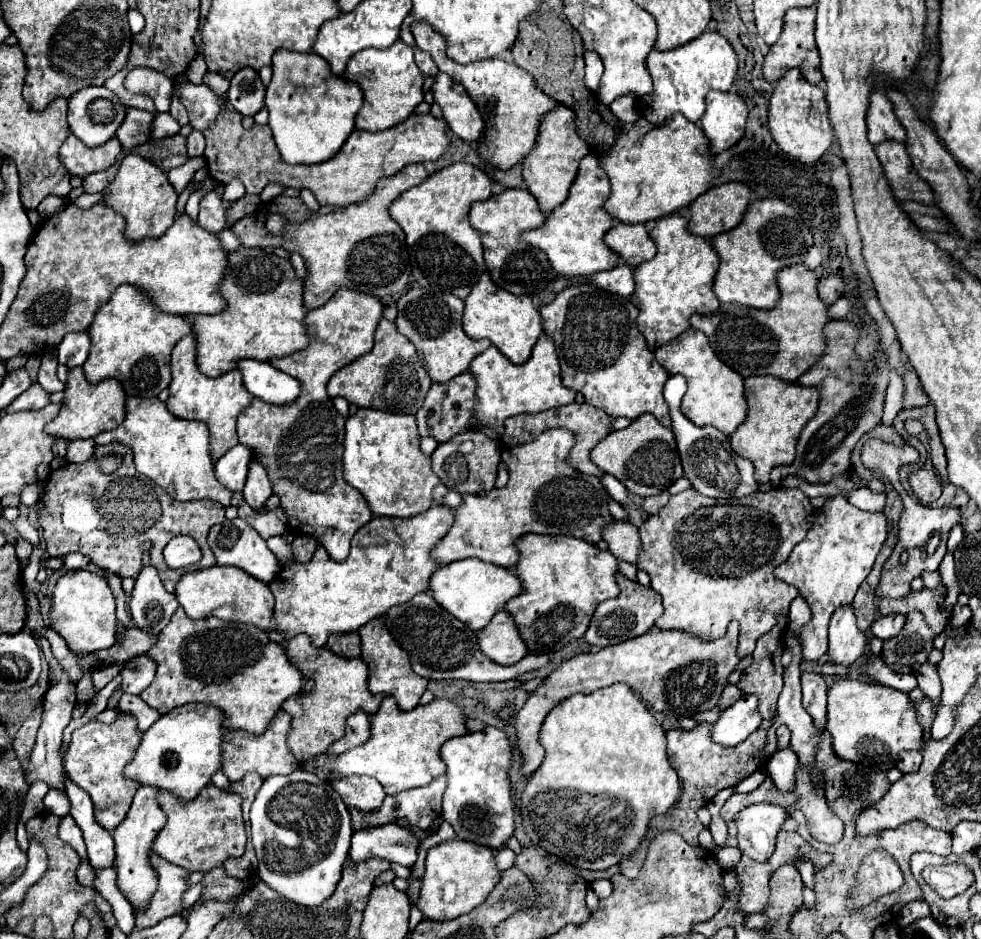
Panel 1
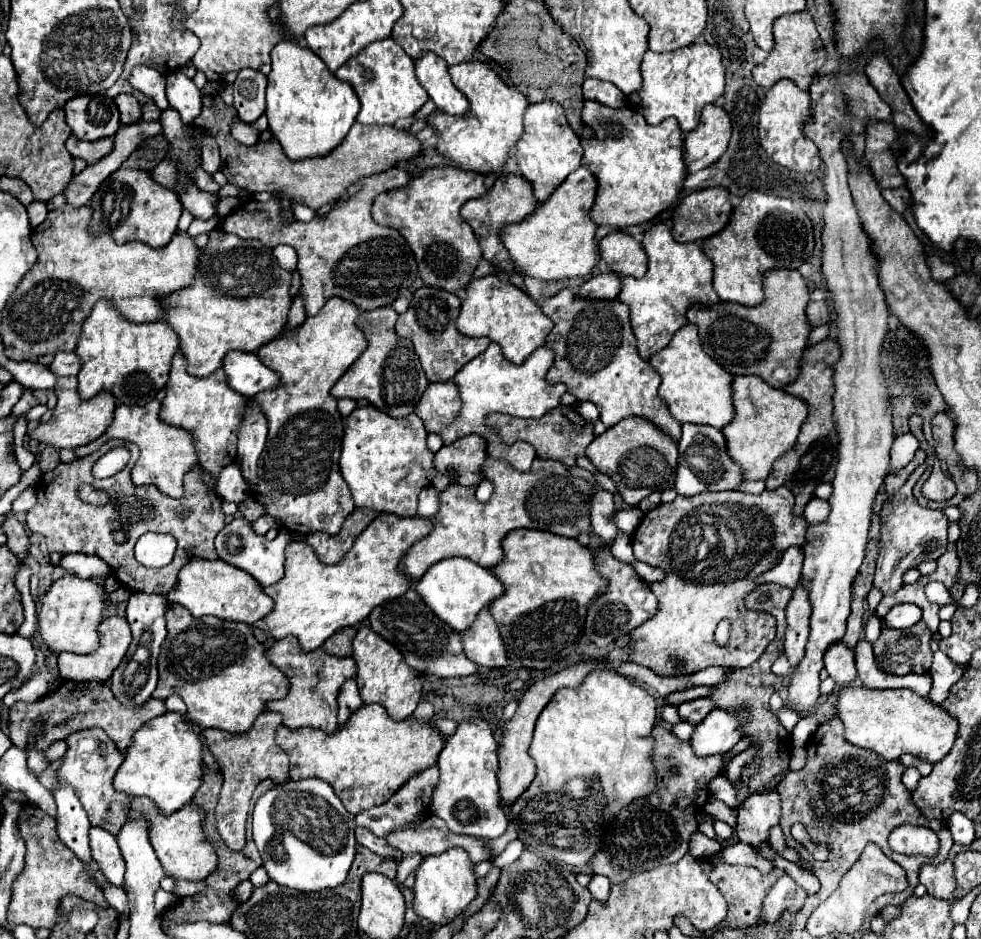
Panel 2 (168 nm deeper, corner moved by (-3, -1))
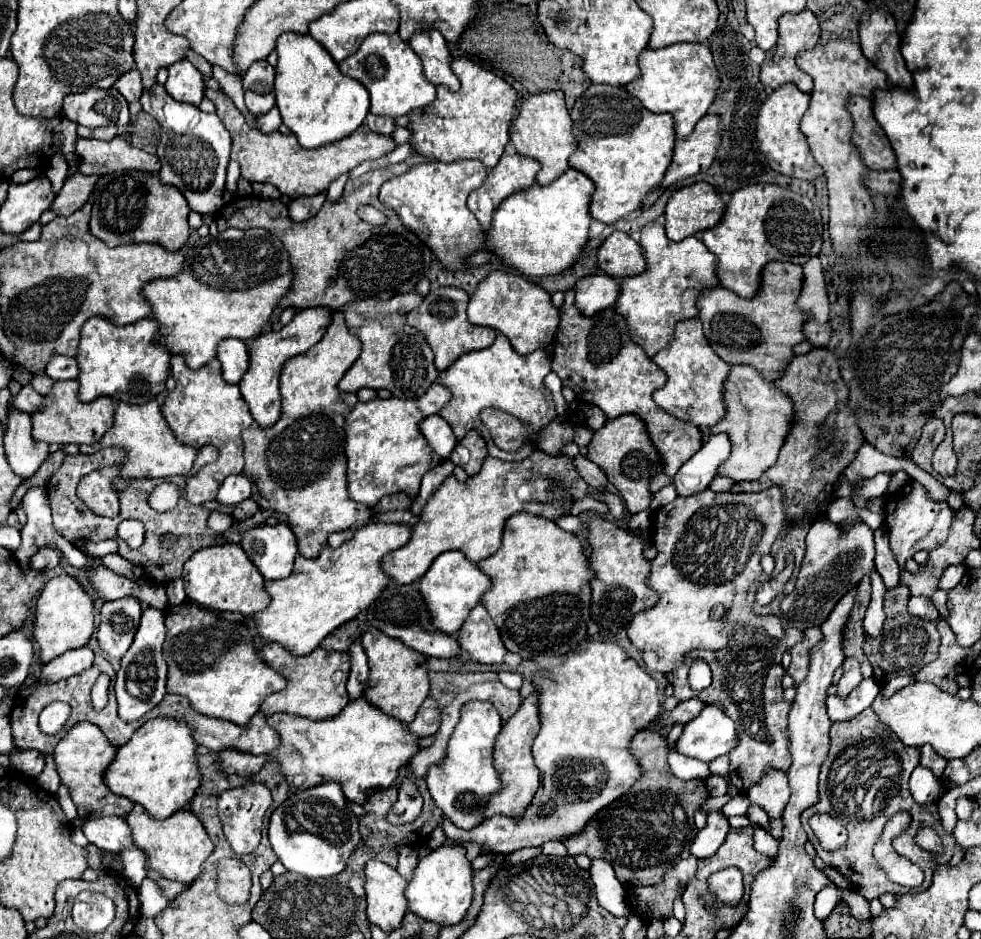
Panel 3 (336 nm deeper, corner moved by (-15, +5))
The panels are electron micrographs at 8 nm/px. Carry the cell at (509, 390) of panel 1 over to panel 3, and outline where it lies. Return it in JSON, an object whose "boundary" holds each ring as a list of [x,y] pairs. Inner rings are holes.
{"boundary":[[[499,334],[497,340],[489,348],[463,354],[451,368],[447,368],[447,372],[439,374],[439,382],[443,382],[443,386],[451,388],[451,392],[453,392],[451,404],[447,404],[447,408],[443,408],[443,412],[439,412],[439,416],[443,416],[449,422],[457,440],[461,440],[469,430],[475,428],[483,434],[489,456],[505,460],[505,462],[521,462],[535,452],[535,446],[525,444],[519,452],[503,452],[491,440],[491,434],[487,432],[479,414],[483,408],[495,406],[495,408],[511,412],[513,416],[523,420],[531,428],[531,432],[543,428],[545,424],[549,424],[555,418],[553,396],[543,384],[543,378],[549,372],[551,372],[551,358],[545,350],[535,350],[533,354],[519,356],[511,348],[509,340],[503,334]]]}

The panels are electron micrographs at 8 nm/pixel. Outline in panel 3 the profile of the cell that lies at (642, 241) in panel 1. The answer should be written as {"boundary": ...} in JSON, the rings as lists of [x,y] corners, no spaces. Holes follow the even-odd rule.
{"boundary":[[[613,232],[597,252],[599,268],[605,274],[625,278],[645,272],[645,256],[639,246],[627,232]]]}

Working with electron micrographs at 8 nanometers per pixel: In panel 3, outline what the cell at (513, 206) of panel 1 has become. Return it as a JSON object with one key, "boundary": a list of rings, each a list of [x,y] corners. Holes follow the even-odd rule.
{"boundary":[[[501,156],[499,164],[493,170],[489,170],[485,184],[473,190],[467,200],[467,206],[477,216],[483,232],[489,232],[495,208],[499,208],[501,202],[507,200],[507,196],[535,186],[539,170],[539,162],[531,160],[529,156]]]}

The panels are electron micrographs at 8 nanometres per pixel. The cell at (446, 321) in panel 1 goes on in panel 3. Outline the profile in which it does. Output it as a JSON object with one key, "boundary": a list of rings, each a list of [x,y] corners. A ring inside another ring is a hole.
{"boundary":[[[439,286],[439,288],[433,288],[423,298],[423,302],[407,314],[407,324],[417,328],[419,332],[423,332],[425,340],[433,348],[435,366],[437,366],[439,372],[447,370],[465,352],[483,350],[483,348],[491,346],[497,338],[495,330],[485,328],[485,326],[475,326],[467,320],[467,314],[465,314],[467,302],[469,302],[469,294],[465,290],[453,288],[453,286]]]}

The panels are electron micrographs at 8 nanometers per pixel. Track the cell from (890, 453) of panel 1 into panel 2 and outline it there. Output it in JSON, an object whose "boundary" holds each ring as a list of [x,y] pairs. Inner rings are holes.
{"boundary":[[[925,464],[917,466],[907,482],[893,494],[891,500],[885,502],[881,508],[881,540],[879,540],[879,558],[877,558],[877,570],[875,570],[875,586],[883,594],[895,594],[903,582],[901,576],[909,568],[915,568],[923,560],[937,560],[945,548],[947,548],[947,524],[949,520],[941,510],[931,510],[919,506],[919,502],[913,496],[913,486],[919,480],[919,476],[925,472]]]}

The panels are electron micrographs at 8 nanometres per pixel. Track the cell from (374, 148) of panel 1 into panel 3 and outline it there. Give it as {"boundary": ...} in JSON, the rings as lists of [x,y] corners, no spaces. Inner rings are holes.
{"boundary":[[[205,90],[205,98],[209,98],[215,108],[217,116],[225,124],[225,128],[231,134],[233,148],[231,148],[231,160],[237,160],[241,164],[241,176],[249,182],[269,182],[273,184],[283,196],[299,198],[299,196],[315,196],[319,192],[325,192],[333,180],[337,180],[341,174],[347,174],[355,166],[359,166],[365,160],[377,160],[385,154],[395,150],[395,140],[391,136],[377,134],[369,130],[367,124],[361,124],[347,140],[339,140],[339,144],[329,144],[327,148],[313,148],[305,150],[295,140],[295,134],[261,134],[259,130],[251,128],[243,114],[237,110],[237,106],[231,102],[229,96],[217,90]]]}

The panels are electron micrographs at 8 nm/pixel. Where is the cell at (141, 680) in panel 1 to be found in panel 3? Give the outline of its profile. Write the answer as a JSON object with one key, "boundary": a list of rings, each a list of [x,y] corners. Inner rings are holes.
{"boundary":[[[147,606],[141,614],[141,624],[135,634],[135,640],[127,654],[121,658],[121,668],[115,678],[115,694],[119,702],[119,716],[121,720],[133,722],[147,714],[153,706],[157,706],[165,696],[165,682],[167,682],[167,664],[161,654],[161,646],[165,642],[165,612],[153,606]]]}

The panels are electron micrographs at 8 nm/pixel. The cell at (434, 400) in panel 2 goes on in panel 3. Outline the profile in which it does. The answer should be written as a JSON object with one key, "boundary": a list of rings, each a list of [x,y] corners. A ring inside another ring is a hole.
{"boundary":[[[433,384],[419,400],[419,408],[425,416],[433,416],[433,414],[439,414],[439,410],[451,400],[451,390],[445,388],[443,384]]]}

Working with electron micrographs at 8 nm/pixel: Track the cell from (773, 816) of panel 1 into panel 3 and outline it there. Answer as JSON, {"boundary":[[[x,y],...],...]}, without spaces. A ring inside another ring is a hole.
{"boundary":[[[767,770],[767,776],[755,786],[747,790],[747,798],[751,804],[761,806],[769,818],[781,818],[785,804],[789,802],[789,784],[787,774],[781,770]]]}

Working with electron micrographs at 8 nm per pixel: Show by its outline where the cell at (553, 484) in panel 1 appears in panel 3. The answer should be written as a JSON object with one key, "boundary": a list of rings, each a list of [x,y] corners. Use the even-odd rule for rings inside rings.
{"boundary":[[[539,450],[523,462],[503,462],[487,456],[477,476],[469,476],[465,482],[449,476],[441,484],[441,488],[427,500],[421,512],[421,522],[413,526],[411,540],[401,550],[385,556],[383,570],[399,584],[415,582],[429,570],[433,560],[447,550],[461,550],[477,564],[501,548],[505,522],[515,512],[527,510],[529,514],[557,520],[563,514],[571,514],[573,500],[587,496],[591,496],[589,486],[579,476],[569,456],[553,458]]]}

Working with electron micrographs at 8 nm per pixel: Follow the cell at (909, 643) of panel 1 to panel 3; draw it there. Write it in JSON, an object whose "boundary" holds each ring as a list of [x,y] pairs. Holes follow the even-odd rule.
{"boundary":[[[897,586],[893,590],[885,592],[885,626],[883,626],[883,638],[877,642],[877,638],[867,638],[865,652],[867,658],[873,666],[875,680],[879,684],[889,682],[895,676],[905,676],[905,674],[917,674],[923,666],[935,660],[939,652],[939,632],[937,632],[937,622],[935,620],[921,620],[913,618],[907,614],[907,588]]]}

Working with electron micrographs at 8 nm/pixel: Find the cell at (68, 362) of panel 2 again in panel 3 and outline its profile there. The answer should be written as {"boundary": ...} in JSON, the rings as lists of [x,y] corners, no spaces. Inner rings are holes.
{"boundary":[[[53,356],[51,362],[45,368],[45,374],[51,376],[53,380],[69,380],[79,376],[79,366],[75,358],[69,356]]]}

